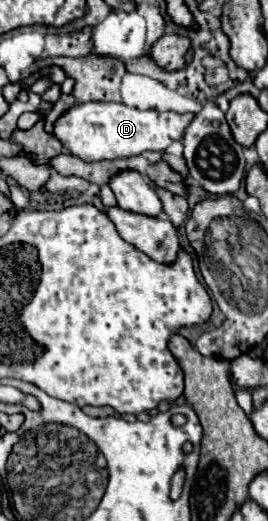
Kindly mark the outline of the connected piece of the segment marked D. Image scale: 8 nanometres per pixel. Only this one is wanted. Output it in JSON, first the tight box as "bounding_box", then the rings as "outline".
{"bounding_box":[55,102,195,160],"outline":[[[89,102],[77,104],[55,122],[55,136],[81,160],[117,160],[139,156],[147,150],[163,152],[175,140],[181,140],[183,130],[189,126],[195,114],[137,110],[115,102]]]}

